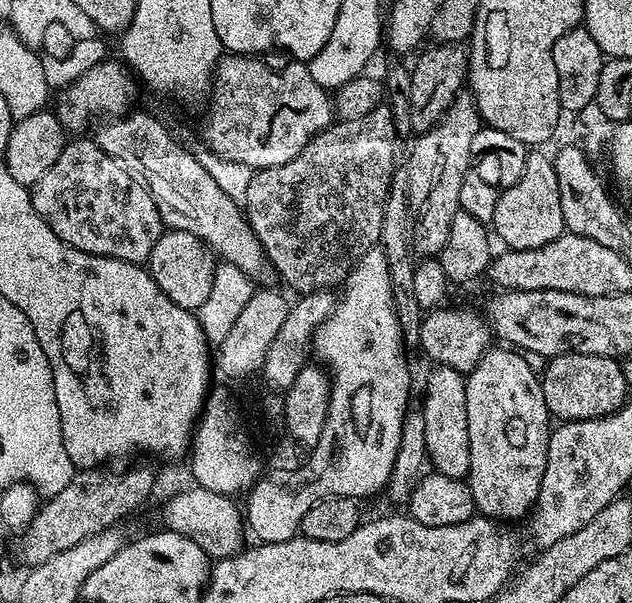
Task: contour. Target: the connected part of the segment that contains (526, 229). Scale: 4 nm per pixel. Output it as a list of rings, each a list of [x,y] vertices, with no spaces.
[[[543,150],[528,151],[525,174],[521,174],[521,178],[517,178],[513,186],[500,191],[493,232],[507,243],[504,245],[508,249],[517,250],[540,248],[564,235],[561,190],[557,190],[557,170],[554,159],[550,155],[546,156]]]

